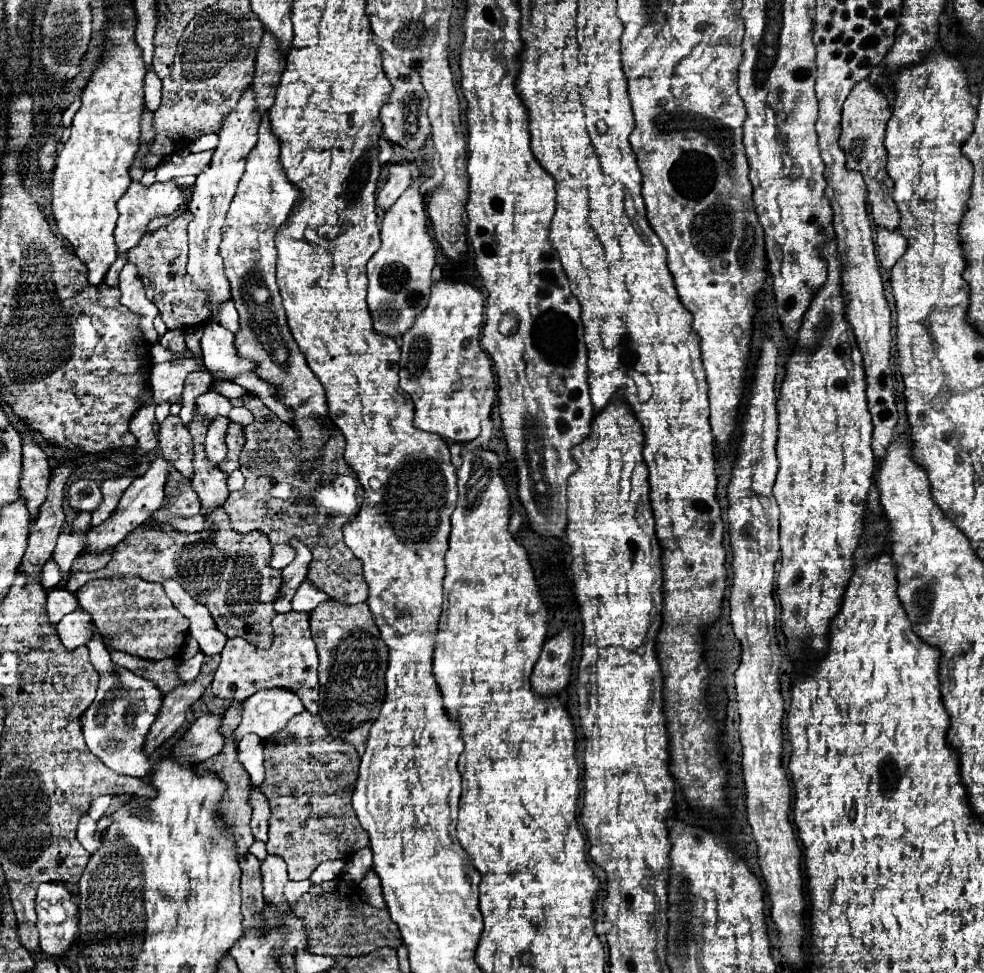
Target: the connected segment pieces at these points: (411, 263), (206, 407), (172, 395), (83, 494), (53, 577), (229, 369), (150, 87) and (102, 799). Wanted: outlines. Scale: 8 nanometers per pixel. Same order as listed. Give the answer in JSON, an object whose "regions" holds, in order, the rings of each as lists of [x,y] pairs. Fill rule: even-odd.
{"regions":[[[[414,180],[408,190],[396,200],[396,204],[384,214],[382,220],[382,246],[368,262],[368,308],[372,314],[374,330],[378,334],[398,338],[412,328],[420,310],[428,304],[428,294],[432,288],[432,270],[436,266],[436,246],[428,234],[428,218],[424,208],[424,198],[420,194],[420,182]]],[[[208,392],[208,394],[202,394],[196,398],[196,408],[194,408],[194,414],[198,418],[204,418],[206,422],[212,422],[216,420],[218,416],[228,416],[232,404],[228,398],[216,394],[216,392]]],[[[178,360],[178,362],[162,362],[154,364],[150,372],[150,386],[154,390],[154,402],[182,402],[182,390],[184,390],[184,380],[190,372],[196,370],[206,370],[210,372],[204,364],[198,360]]],[[[78,480],[70,486],[70,496],[68,496],[68,504],[82,512],[82,510],[88,510],[88,512],[94,512],[96,506],[100,506],[102,502],[102,492],[98,488],[96,482],[92,480]]],[[[48,560],[42,570],[42,584],[44,586],[56,586],[60,582],[60,570],[56,570],[56,562]]],[[[212,324],[204,328],[202,336],[202,360],[204,364],[222,374],[242,374],[242,372],[252,372],[254,362],[246,362],[240,356],[236,356],[234,348],[234,334],[220,324]]],[[[154,72],[146,74],[146,84],[144,84],[144,92],[146,92],[146,108],[148,110],[156,110],[160,106],[160,88],[162,82]]],[[[104,795],[96,798],[88,811],[88,814],[96,821],[106,814],[112,801],[111,795]]]]}

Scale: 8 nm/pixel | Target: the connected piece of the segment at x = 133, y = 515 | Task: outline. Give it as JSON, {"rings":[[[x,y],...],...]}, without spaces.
{"rings":[[[158,456],[158,458],[152,462],[150,470],[148,470],[146,474],[138,476],[138,478],[128,486],[128,490],[124,492],[124,496],[122,496],[122,500],[120,500],[116,512],[114,512],[106,522],[102,522],[100,526],[96,526],[96,528],[90,530],[90,534],[88,534],[88,538],[90,538],[88,552],[100,554],[100,552],[108,550],[110,546],[116,546],[116,544],[122,542],[134,528],[142,526],[142,524],[162,506],[162,500],[164,500],[164,480],[166,480],[166,474],[168,474],[170,468],[172,468],[172,464],[166,462],[162,456]]]}

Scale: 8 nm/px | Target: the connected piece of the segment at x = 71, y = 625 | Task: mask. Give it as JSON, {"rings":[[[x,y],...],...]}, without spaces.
{"rings":[[[76,610],[70,612],[62,618],[62,622],[58,624],[58,636],[62,640],[62,644],[72,652],[78,646],[86,646],[88,638],[92,638],[92,616],[84,610]]]}

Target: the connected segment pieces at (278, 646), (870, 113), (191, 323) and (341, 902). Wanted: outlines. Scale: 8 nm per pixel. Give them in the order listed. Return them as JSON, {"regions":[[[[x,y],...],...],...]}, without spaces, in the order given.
{"regions":[[[[288,612],[278,614],[272,620],[274,644],[268,650],[248,644],[244,638],[228,638],[222,650],[222,662],[212,682],[212,692],[218,698],[226,700],[246,700],[256,690],[266,688],[288,688],[298,694],[304,708],[316,716],[318,714],[318,654],[316,644],[310,636],[310,614],[306,612]]],[[[868,80],[858,82],[842,108],[840,148],[846,154],[846,168],[856,170],[864,176],[874,224],[886,230],[896,230],[900,224],[900,214],[898,214],[896,202],[892,200],[894,182],[886,172],[886,148],[884,148],[884,134],[886,134],[888,120],[890,120],[890,108],[884,94],[878,88],[874,88]]],[[[182,212],[164,228],[144,234],[140,242],[128,252],[128,260],[140,272],[147,298],[158,306],[162,320],[170,330],[188,330],[188,328],[204,326],[210,320],[208,294],[204,294],[202,290],[196,290],[196,284],[186,272],[186,258],[188,258],[186,228],[190,220],[192,220],[192,214]]],[[[342,878],[312,886],[308,894],[300,896],[296,902],[296,916],[304,918],[304,928],[308,930],[308,952],[322,956],[364,956],[378,948],[398,948],[402,944],[400,930],[392,922],[388,910],[378,910],[366,904],[358,888],[348,886]]]]}

